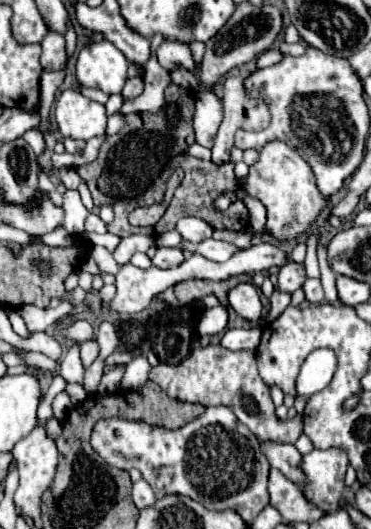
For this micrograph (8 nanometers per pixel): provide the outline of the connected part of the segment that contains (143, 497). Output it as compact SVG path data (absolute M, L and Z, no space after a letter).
M136 481L134 483L132 499L134 499L138 509L146 509L146 507L154 505L154 501L156 501L156 497L154 497L154 493L152 493L152 489L150 489L150 485L146 481Z

